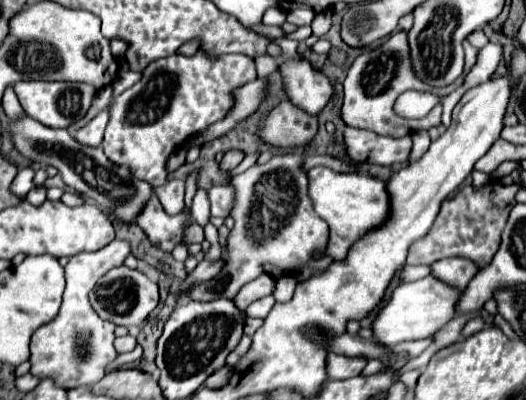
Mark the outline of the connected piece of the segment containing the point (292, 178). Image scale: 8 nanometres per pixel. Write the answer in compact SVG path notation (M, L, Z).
M277 155L265 165L253 165L231 179L237 197L231 213L235 227L227 239L227 265L213 281L187 291L193 301L211 301L219 297L233 299L239 293L239 287L263 273L263 263L273 263L285 273L297 273L301 263L311 261L315 251L325 249L329 227L313 211L307 195L307 173L301 169L301 163L303 155Z

